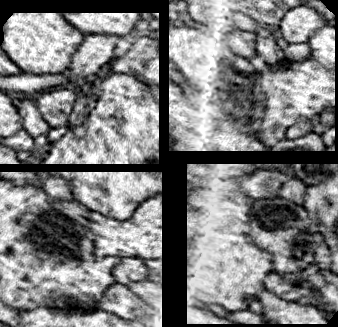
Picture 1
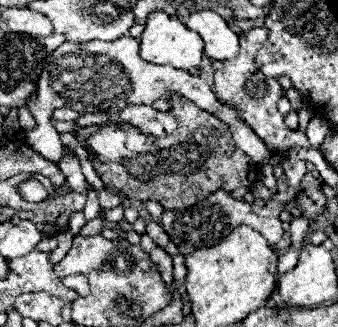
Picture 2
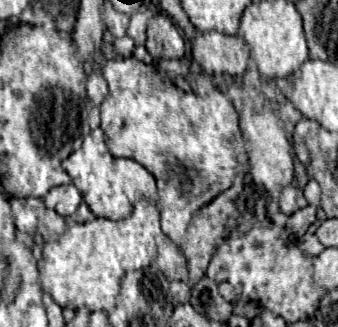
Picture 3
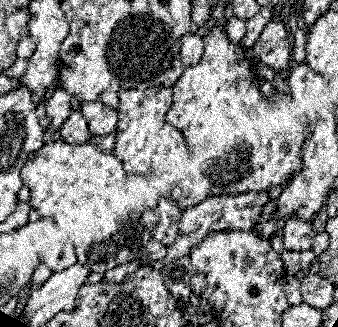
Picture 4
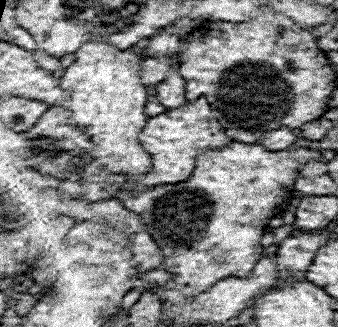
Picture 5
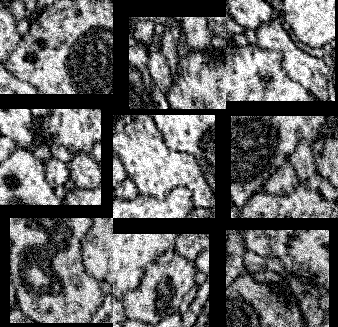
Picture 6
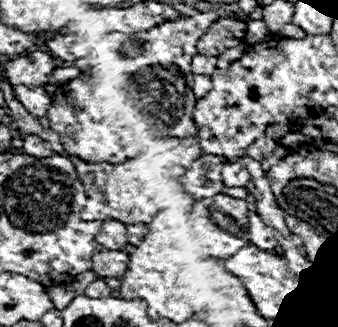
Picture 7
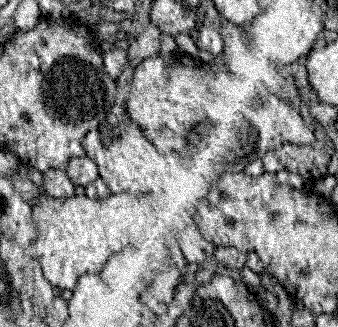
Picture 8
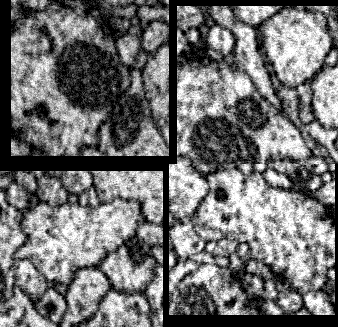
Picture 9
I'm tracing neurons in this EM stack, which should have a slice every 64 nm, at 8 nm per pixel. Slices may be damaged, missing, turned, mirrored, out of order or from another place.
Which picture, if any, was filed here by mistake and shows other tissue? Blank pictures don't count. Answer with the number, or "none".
2

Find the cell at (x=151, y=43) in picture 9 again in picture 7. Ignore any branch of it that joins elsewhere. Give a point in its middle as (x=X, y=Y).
(x=36, y=99)

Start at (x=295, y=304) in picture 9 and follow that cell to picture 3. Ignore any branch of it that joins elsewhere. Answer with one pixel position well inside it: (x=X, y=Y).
(x=273, y=323)

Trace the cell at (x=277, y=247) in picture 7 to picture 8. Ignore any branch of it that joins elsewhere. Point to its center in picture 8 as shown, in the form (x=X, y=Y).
(x=161, y=294)

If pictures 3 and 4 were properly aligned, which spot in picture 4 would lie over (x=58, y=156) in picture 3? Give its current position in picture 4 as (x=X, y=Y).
(x=120, y=81)

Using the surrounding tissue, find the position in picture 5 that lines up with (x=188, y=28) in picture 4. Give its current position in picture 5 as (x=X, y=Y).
(x=293, y=127)

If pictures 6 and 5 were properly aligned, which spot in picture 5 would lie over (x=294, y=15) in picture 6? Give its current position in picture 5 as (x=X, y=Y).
(x=290, y=290)

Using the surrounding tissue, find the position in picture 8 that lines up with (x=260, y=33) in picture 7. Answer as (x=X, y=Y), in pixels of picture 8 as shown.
(x=327, y=190)

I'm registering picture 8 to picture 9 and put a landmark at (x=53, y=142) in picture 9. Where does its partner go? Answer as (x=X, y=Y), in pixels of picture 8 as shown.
(x=39, y=153)

